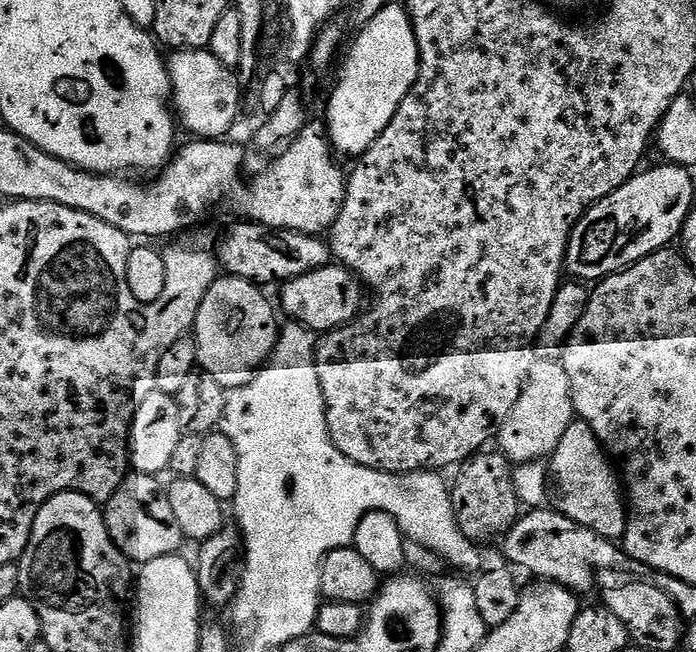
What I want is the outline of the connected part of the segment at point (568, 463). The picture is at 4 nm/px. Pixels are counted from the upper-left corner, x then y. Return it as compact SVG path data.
M576 418L562 434L562 442L550 457L550 480L554 492L560 497L554 500L555 511L561 512L583 528L589 528L613 542L623 537L628 525L626 496L622 491L622 480L594 430L586 421Z

